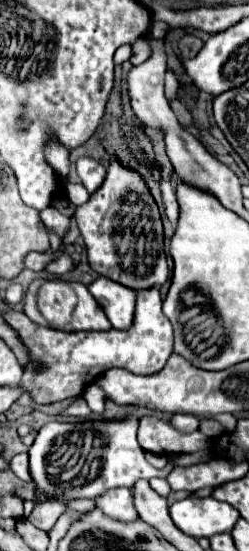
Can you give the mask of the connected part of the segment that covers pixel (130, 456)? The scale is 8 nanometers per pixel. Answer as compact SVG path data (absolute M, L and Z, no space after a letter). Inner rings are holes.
M127 417L123 421L83 421L75 425L51 421L43 425L29 449L29 473L37 491L37 501L27 519L49 533L59 515L67 511L67 507L59 507L61 499L95 499L109 489L133 487L137 479L163 477L165 471L145 461L143 449L137 443L137 425L137 417ZM41 495L47 495L47 499L41 501Z

